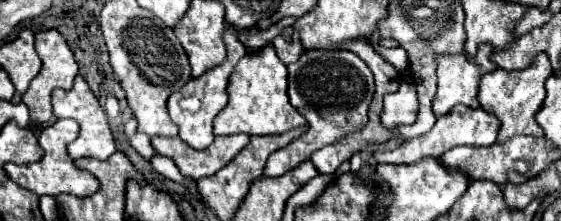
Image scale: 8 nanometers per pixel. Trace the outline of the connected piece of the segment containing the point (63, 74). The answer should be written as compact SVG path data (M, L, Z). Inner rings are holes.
M42 30L42 32L38 32L36 34L36 52L38 52L38 56L42 60L42 70L30 82L28 90L22 96L22 100L30 108L30 120L32 120L34 126L44 124L44 122L50 120L50 116L52 116L52 104L50 104L52 90L54 88L72 88L74 76L78 74L78 64L74 60L74 54L72 54L72 50L68 48L64 36L58 30Z

